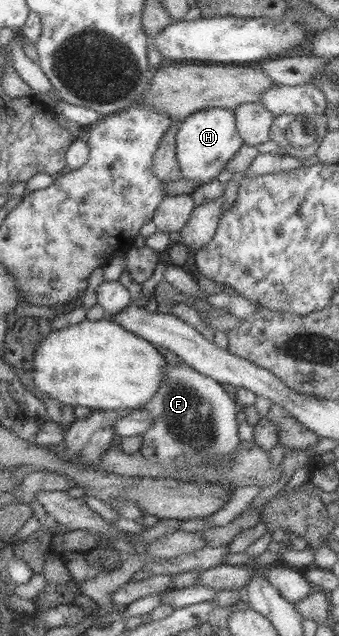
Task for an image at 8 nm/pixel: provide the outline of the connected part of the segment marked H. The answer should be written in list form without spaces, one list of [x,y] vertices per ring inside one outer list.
[[[205,108],[193,112],[179,122],[178,126],[175,139],[176,159],[182,178],[198,182],[198,186],[216,178],[244,143],[236,131],[233,112],[223,108]]]

